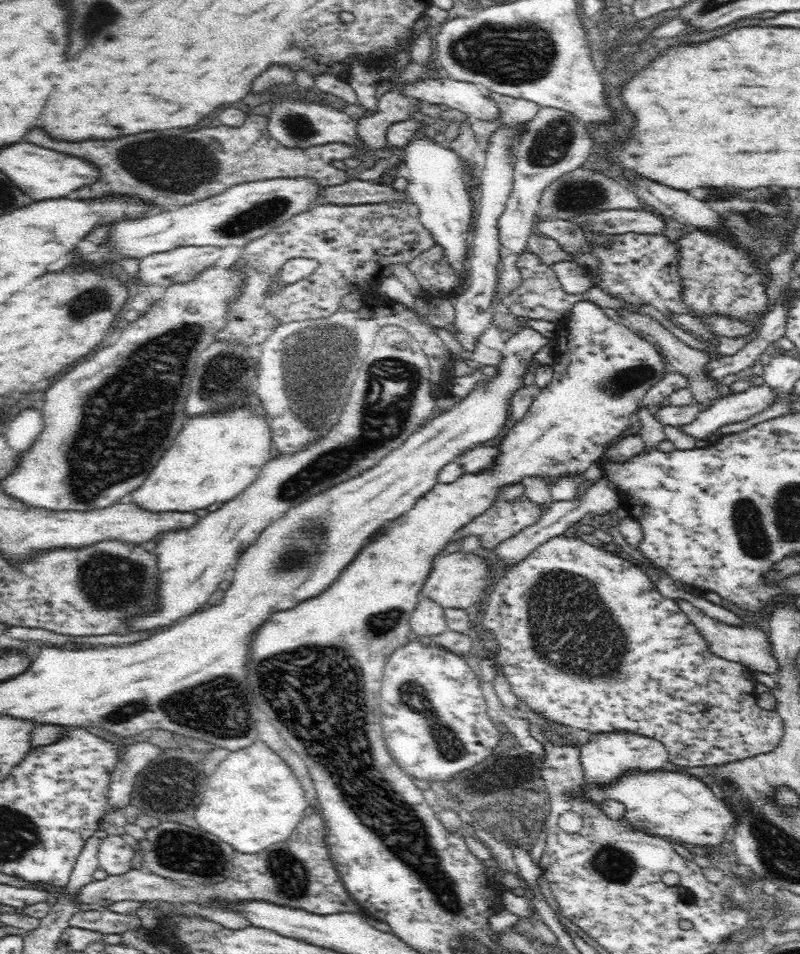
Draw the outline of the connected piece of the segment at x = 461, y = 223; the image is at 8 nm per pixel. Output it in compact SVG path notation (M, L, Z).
M422 128L416 130L398 149L402 151L396 160L398 167L401 168L399 173L408 180L404 194L416 204L420 221L431 230L434 240L445 248L445 255L462 279L475 210L473 201L468 195L468 185L462 179L461 159L456 152L447 148L446 144L438 144L436 140L426 136Z

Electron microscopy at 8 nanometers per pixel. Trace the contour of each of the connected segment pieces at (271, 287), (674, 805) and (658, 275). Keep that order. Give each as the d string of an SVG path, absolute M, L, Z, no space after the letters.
M290 256L286 258L278 270L270 276L268 284L264 286L264 296L270 296L274 292L278 292L282 286L292 284L297 280L302 280L306 274L315 271L320 268L320 264L314 258L308 258L307 256Z
M650 770L632 773L624 775L621 781L608 788L589 785L588 789L589 796L595 803L606 798L622 802L626 806L625 816L634 824L648 826L648 830L660 836L672 836L676 840L700 846L714 846L716 842L720 842L724 834L728 836L728 826L732 824L730 810L720 800L716 800L702 782L678 772L656 770L652 773Z
M622 232L610 236L609 246L594 245L595 255L601 258L599 274L605 290L619 294L623 300L627 300L639 306L647 303L669 316L670 312L682 313L684 307L680 307L680 299L676 293L676 271L672 269L674 260L674 247L662 235L638 234L637 232Z

